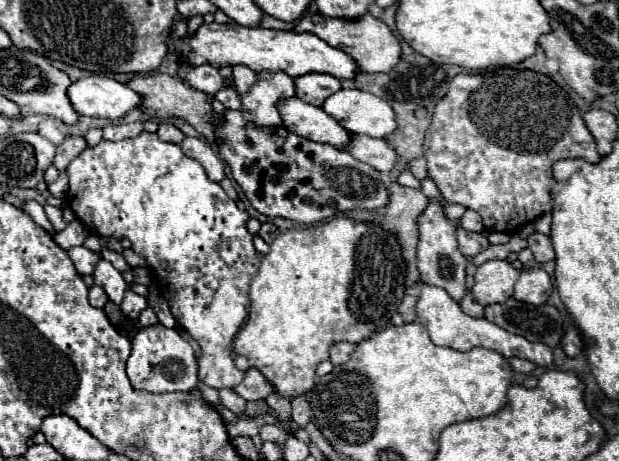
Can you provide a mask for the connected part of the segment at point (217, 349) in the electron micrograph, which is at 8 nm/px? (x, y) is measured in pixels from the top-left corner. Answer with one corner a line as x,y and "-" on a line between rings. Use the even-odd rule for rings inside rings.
142,131
138,137
134,139
122,139
122,141
106,141
102,139
96,147
86,147
66,169
68,173
68,179
70,179
70,189
68,189
68,205
70,209
76,213
76,217
82,221
82,225
98,235
98,237
114,237
118,241
122,239
128,239
132,243
132,249
134,253
142,255
148,263
148,267
154,271
156,279
160,281
160,287
162,287
162,295
164,299
168,301
170,305
170,311
176,319
176,331
186,331
190,333
190,337
200,345
200,357
198,357
198,379
208,385
208,387
214,387
214,389
234,389
236,385
240,385
244,381
244,371
240,371
236,365
234,365
234,359
232,359
232,345
234,345
234,337
236,333
240,331
244,319
246,319
246,309
248,309
248,285
250,281
256,277
258,273
258,267
260,267
260,259
258,259
258,253
254,249
254,243
252,243
252,235
246,231
246,221
248,221
248,213
246,211
240,211
236,207
236,203
224,193
224,189
210,181
206,177
206,171
204,167
196,161
196,159
190,159
182,153
180,145
176,143
166,143
158,137
158,133
146,133

